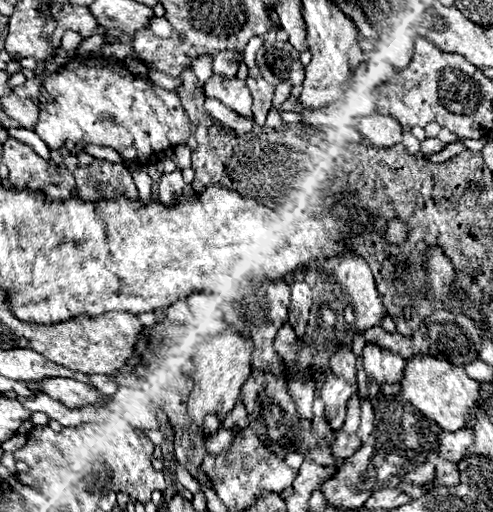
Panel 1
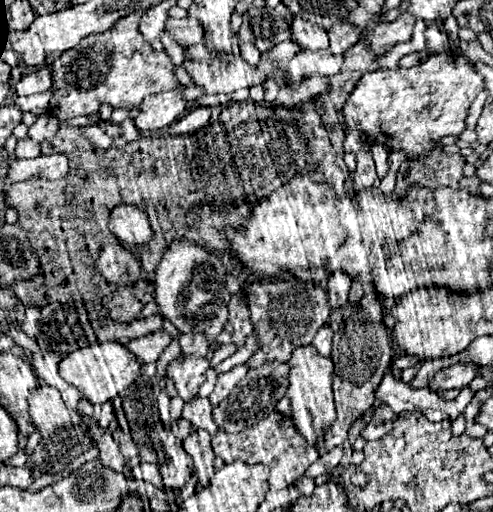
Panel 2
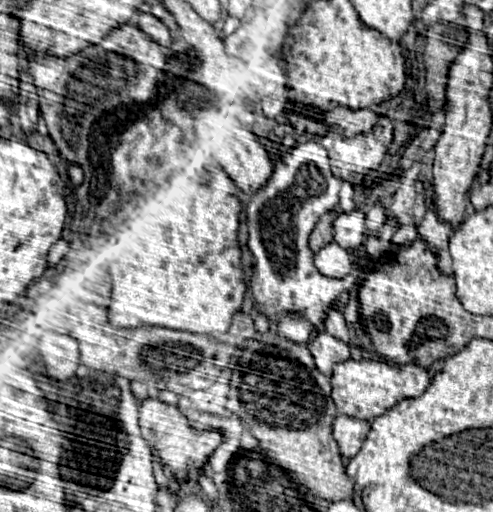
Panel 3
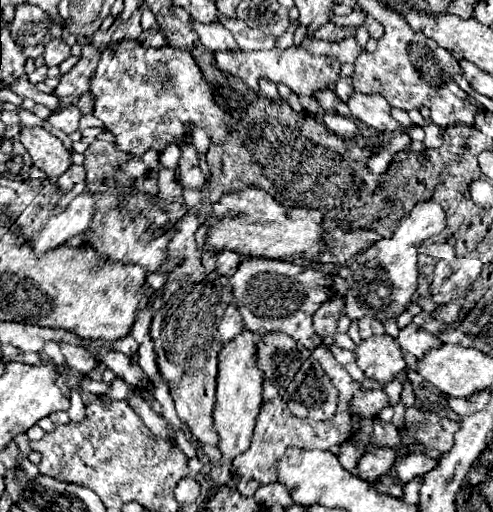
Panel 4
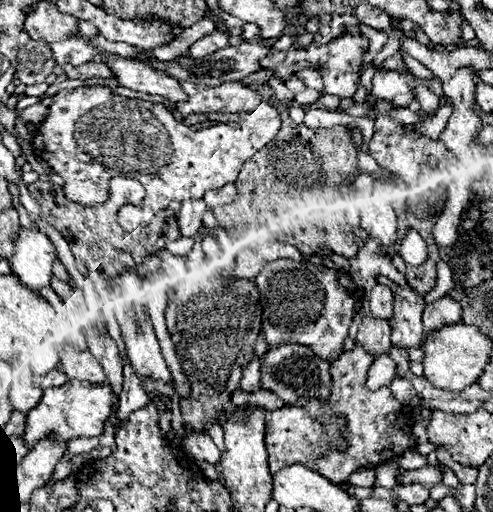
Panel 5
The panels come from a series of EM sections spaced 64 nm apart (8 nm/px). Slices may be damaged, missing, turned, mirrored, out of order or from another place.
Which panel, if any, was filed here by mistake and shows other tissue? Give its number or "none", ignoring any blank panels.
3

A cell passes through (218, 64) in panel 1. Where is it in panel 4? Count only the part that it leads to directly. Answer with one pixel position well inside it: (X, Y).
(227, 7)

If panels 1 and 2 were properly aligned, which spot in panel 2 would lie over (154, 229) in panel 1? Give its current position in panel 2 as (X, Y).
(378, 206)

